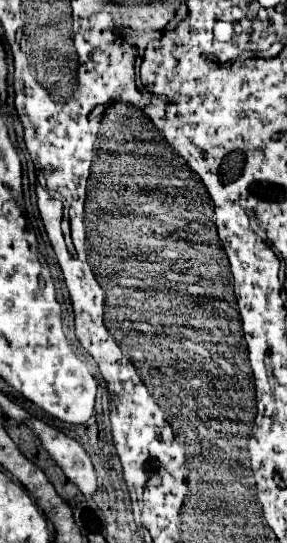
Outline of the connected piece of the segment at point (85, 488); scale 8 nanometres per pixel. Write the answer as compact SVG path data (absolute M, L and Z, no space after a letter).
M33 418L31 421L31 428L33 432L37 432L41 446L65 472L69 482L73 482L85 496L91 496L97 490L97 476L91 458L83 450L83 446L42 420Z

